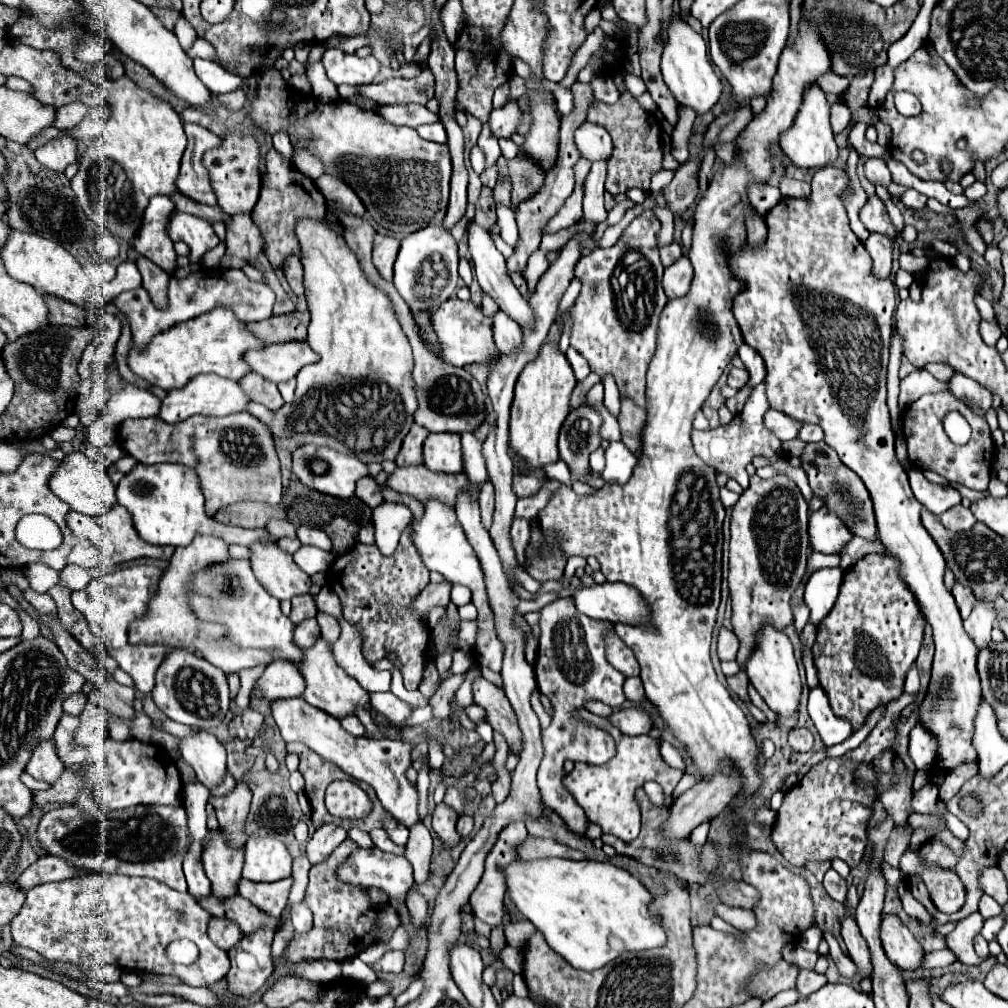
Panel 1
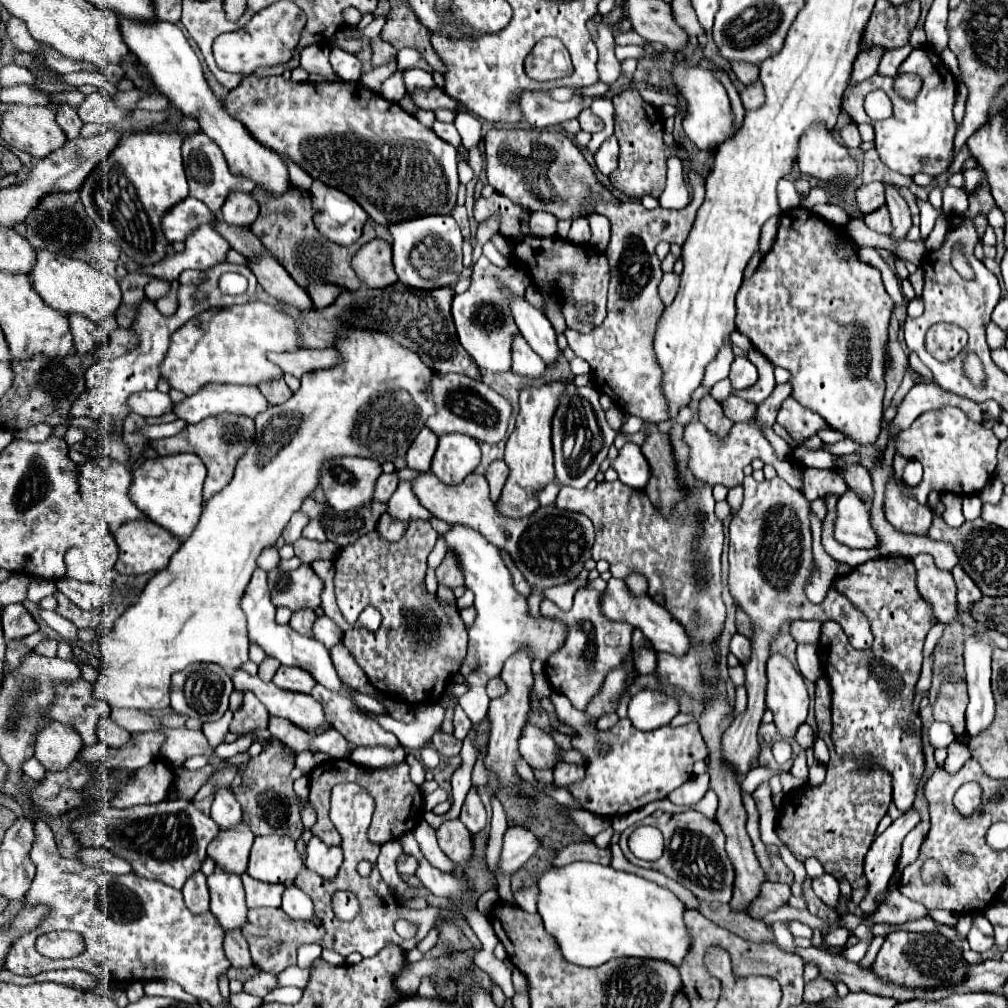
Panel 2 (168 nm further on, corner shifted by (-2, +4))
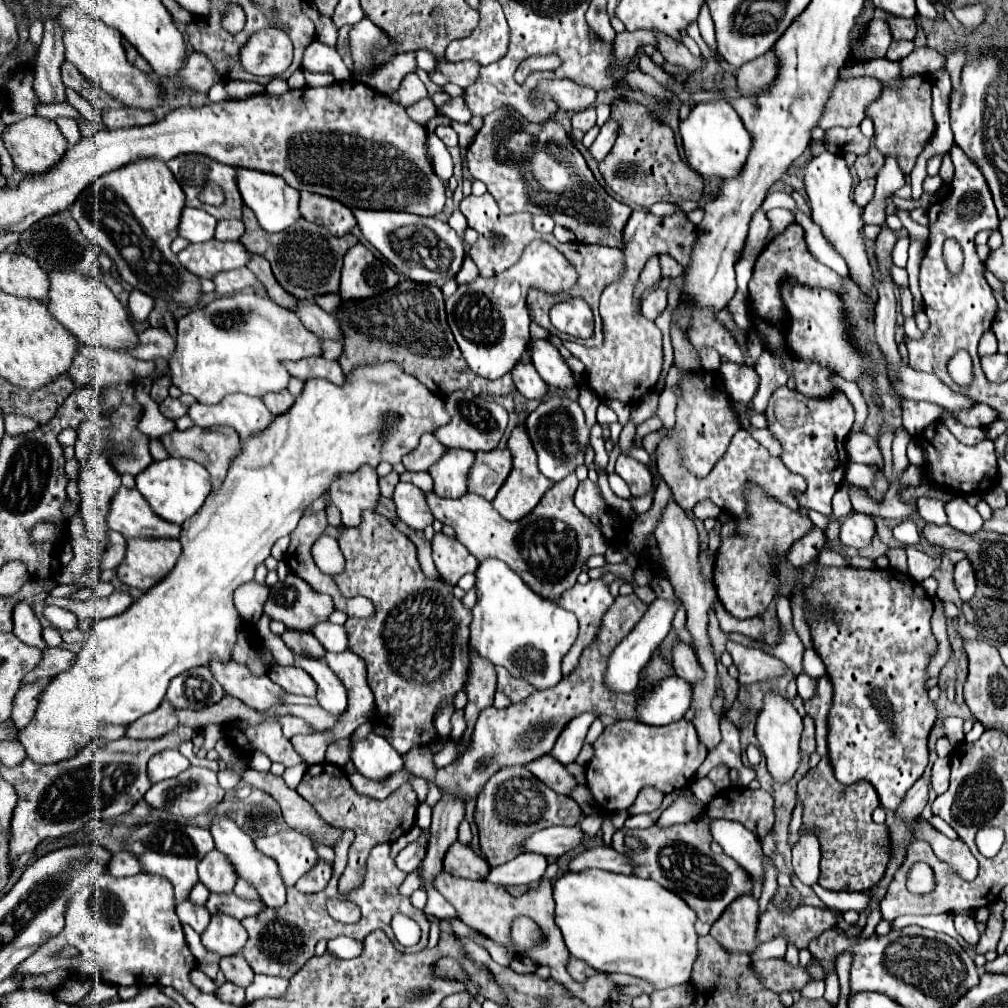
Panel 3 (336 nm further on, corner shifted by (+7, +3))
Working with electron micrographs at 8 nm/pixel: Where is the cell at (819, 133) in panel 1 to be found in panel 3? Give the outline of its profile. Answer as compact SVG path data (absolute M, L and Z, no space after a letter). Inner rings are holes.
M820 154L818 158L806 162L806 166L802 168L802 176L812 208L812 220L820 226L824 238L834 246L834 250L846 260L848 276L858 284L860 292L868 296L874 288L874 272L866 254L866 240L862 236L864 208L852 200L852 176L846 168L844 158L836 154Z

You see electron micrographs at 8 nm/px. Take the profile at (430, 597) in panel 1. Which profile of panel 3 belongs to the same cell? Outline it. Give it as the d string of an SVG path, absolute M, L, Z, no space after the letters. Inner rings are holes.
M436 532L432 538L432 556L440 578L450 584L456 584L466 572L474 572L478 568L478 560L454 538Z

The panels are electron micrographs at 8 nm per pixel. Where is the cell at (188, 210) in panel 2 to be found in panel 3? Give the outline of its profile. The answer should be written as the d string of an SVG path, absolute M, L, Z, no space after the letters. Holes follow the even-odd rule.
M184 208L178 234L190 242L208 242L214 238L214 228L218 220L204 210Z

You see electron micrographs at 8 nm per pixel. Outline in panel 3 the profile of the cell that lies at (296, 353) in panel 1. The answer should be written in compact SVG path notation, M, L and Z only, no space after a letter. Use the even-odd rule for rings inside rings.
M304 358L298 362L284 362L286 370L300 380L310 380L310 378L324 378L324 380L332 380L332 384L344 384L346 376L340 368L338 362L326 360L326 358Z

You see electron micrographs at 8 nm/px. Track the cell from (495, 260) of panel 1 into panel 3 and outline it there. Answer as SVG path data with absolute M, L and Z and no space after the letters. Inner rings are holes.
M536 340L530 346L530 350L532 350L532 362L548 386L562 392L576 388L570 366L548 340Z

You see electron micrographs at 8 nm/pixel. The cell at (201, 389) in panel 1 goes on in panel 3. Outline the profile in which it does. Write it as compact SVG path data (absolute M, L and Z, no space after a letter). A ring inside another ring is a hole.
M230 394L216 406L196 402L188 408L188 416L202 428L230 426L238 432L240 440L256 436L256 432L262 432L272 422L272 414L264 402L244 394Z

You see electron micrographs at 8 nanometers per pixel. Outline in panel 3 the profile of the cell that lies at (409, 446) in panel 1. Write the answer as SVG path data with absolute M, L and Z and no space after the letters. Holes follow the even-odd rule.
M424 434L418 448L414 452L410 452L408 456L404 456L402 464L406 466L408 472L428 472L428 468L440 460L440 456L444 456L448 448L444 444L440 444L436 440L434 434Z

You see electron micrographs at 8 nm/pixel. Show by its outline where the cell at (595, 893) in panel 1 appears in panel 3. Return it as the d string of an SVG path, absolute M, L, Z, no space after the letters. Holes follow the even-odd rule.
M586 870L578 874L568 872L554 882L554 900L556 924L562 930L568 952L574 958L584 960L602 972L622 972L646 980L654 986L654 990L682 986L690 980L692 966L698 956L698 934L694 930L696 912L680 900L680 896L658 882L604 870Z

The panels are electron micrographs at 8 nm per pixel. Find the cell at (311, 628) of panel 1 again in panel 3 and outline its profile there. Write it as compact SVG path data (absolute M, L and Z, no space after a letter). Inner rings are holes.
M322 622L318 624L312 634L320 640L320 644L328 650L328 652L344 652L348 648L348 636L346 636L346 628L340 624L332 624L332 622Z

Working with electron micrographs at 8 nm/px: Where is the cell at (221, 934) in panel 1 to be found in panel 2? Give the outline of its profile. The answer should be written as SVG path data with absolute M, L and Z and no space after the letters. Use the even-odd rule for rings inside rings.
M225 931L223 949L233 967L251 967L253 959L249 955L249 945L241 931Z

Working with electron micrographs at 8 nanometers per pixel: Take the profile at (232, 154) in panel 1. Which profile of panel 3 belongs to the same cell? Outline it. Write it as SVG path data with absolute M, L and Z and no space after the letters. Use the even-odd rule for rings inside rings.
M220 220L216 226L216 240L220 242L236 242L244 234L242 220Z

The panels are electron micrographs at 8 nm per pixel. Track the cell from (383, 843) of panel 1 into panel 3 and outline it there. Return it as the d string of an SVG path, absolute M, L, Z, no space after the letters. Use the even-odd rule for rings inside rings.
M526 852L526 854L520 854L514 860L502 864L502 866L492 868L488 880L494 882L494 884L504 884L504 886L510 886L510 884L534 884L544 876L546 866L548 864L546 864L544 856Z

